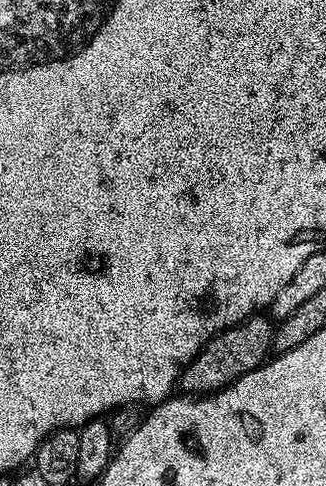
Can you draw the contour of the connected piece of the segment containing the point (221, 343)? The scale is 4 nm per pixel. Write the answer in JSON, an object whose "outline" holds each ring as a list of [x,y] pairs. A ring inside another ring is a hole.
{"outline":[[[253,315],[245,321],[239,321],[229,329],[216,333],[200,348],[198,355],[194,355],[191,363],[180,372],[179,384],[184,385],[183,392],[188,395],[207,395],[225,389],[242,375],[254,371],[265,361],[269,360],[273,352],[272,340],[276,334],[276,325],[268,315]]]}

